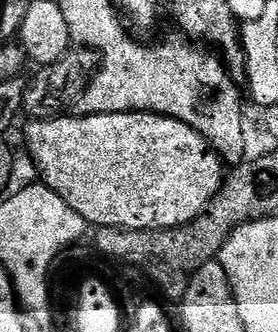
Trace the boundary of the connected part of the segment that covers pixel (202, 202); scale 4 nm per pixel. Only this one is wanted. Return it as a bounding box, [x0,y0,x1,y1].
[24,112,226,230]

